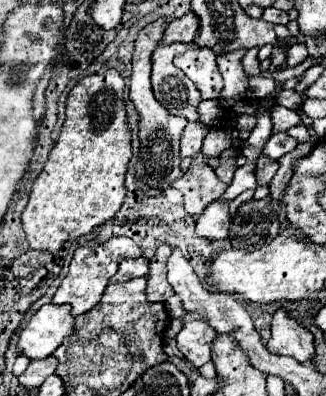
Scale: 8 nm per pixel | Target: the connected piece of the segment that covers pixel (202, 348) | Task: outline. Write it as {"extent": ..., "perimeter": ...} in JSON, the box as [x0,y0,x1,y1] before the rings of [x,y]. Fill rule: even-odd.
{"extent":[177,320,217,368],"perimeter":[[[191,320],[185,322],[181,332],[177,334],[177,348],[195,368],[201,368],[205,362],[211,360],[209,344],[215,336],[217,332],[205,320]]]}

